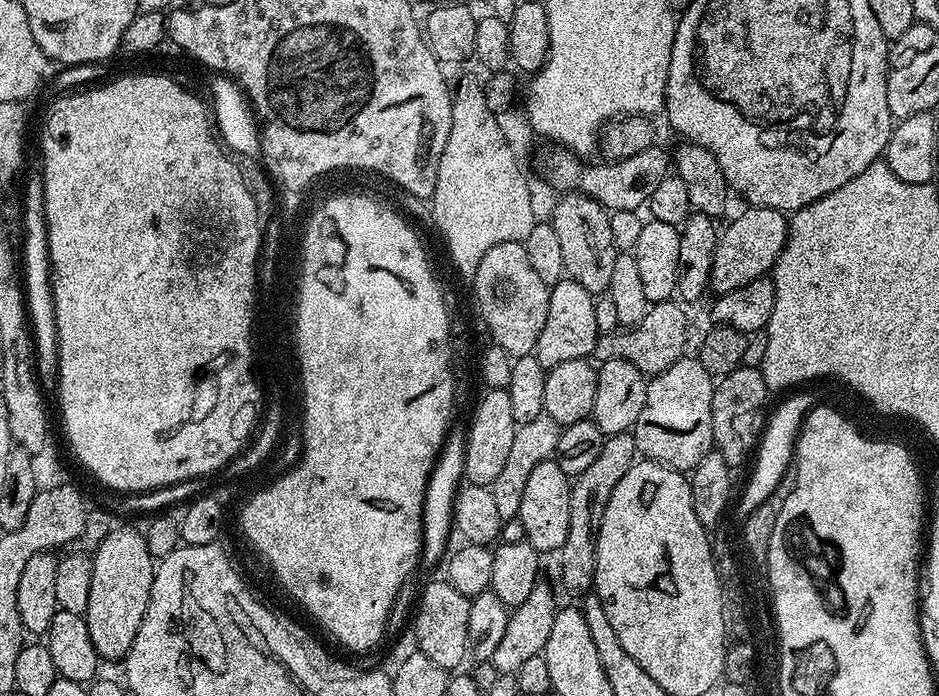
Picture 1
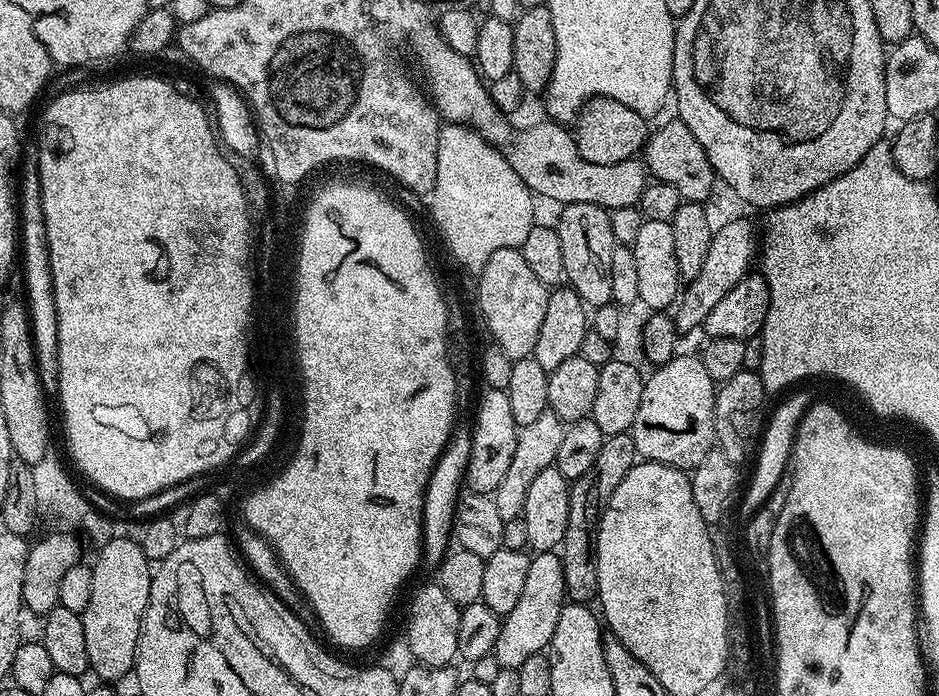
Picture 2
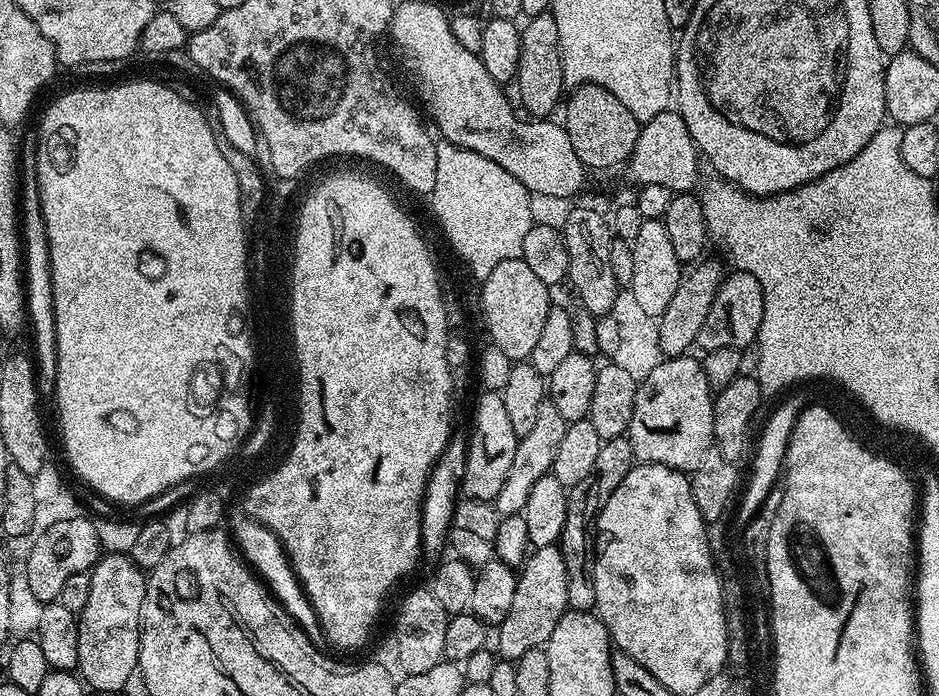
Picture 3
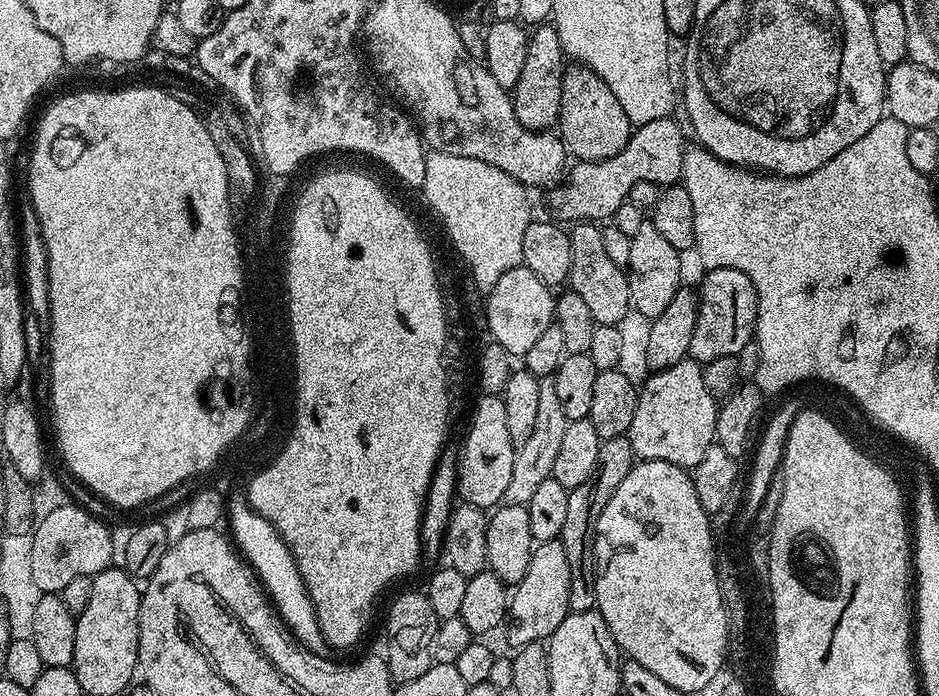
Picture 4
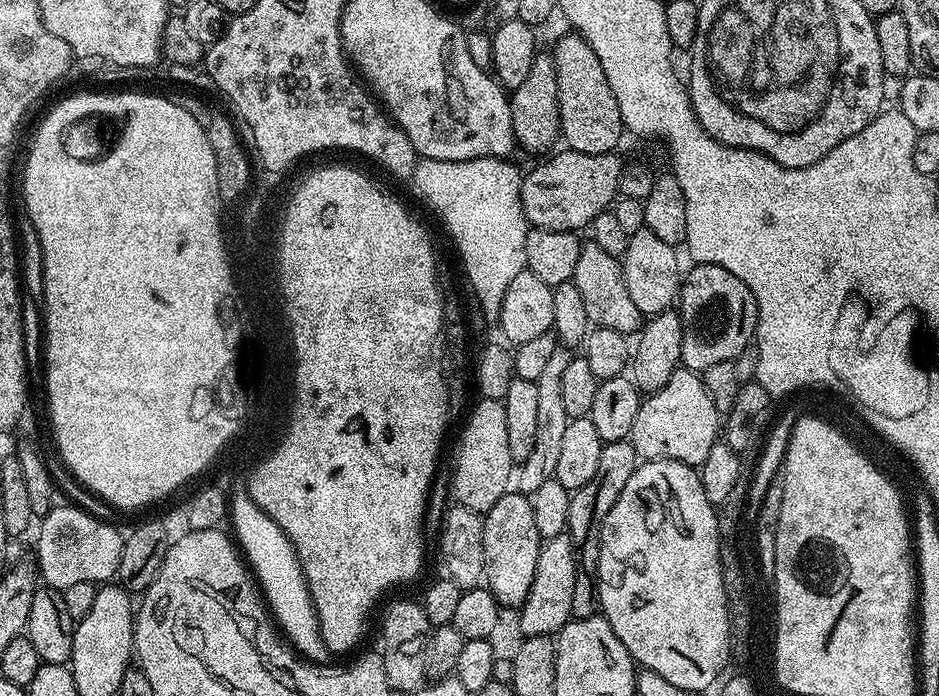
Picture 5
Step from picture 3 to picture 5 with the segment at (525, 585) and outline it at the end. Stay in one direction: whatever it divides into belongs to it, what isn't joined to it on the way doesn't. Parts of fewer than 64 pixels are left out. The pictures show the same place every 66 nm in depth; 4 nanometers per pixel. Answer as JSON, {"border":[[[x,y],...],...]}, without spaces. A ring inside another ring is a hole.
{"border":[[[555,536],[541,543],[538,550],[538,566],[534,566],[534,582],[530,594],[526,594],[524,603],[519,605],[520,636],[547,636],[559,633],[560,629],[573,619],[570,601],[574,598],[574,578],[578,571],[576,548],[571,536]]]}

